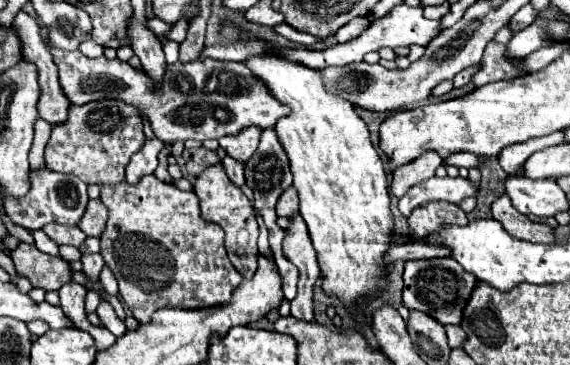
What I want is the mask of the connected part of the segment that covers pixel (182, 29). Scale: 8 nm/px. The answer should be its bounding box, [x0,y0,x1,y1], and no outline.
[157,22,187,44]

